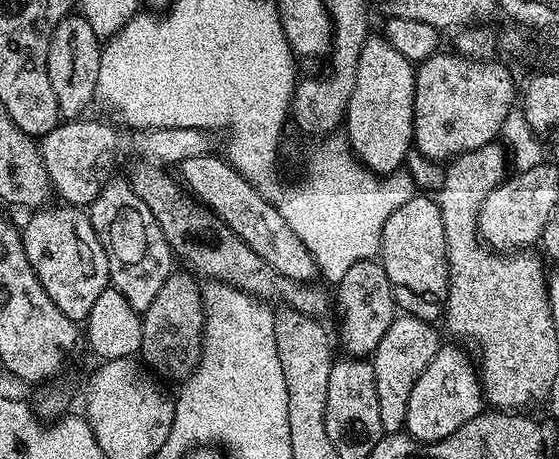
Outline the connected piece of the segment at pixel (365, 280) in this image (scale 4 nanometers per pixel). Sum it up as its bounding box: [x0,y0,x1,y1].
[334,258,398,357]

